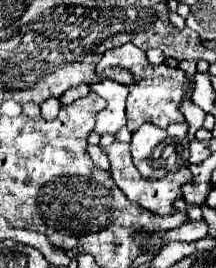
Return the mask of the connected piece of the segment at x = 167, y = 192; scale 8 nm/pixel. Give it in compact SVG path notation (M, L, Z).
M115 141L113 145L109 147L103 147L103 151L107 153L109 157L109 163L111 163L111 177L115 179L115 183L119 185L119 189L125 193L127 199L135 201L137 205L157 213L157 215L171 215L175 211L175 201L183 197L181 193L181 187L185 183L191 183L191 171L177 171L175 175L167 175L167 179L153 179L153 181L147 181L139 175L137 167L133 165L133 159L131 159L131 151L129 151L129 145L127 143L119 143Z

